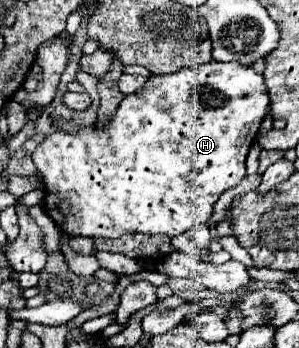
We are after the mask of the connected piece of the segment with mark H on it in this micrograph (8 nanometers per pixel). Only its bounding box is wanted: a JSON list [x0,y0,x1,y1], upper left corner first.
[33,60,269,240]

